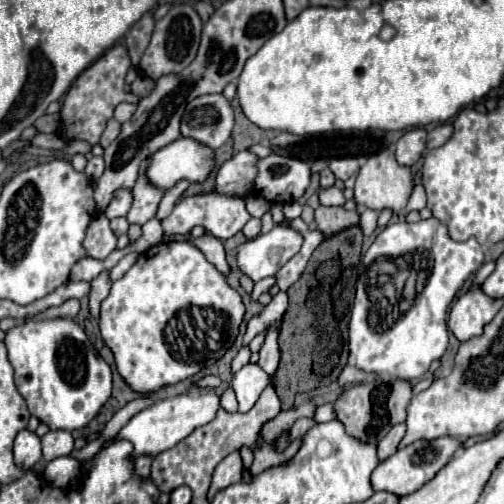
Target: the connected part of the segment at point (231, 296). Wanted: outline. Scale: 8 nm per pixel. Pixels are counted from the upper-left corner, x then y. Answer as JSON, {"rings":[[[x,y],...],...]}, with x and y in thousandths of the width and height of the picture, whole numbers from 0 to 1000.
{"rings":[[[323,478],[315,486],[304,486],[296,490],[292,498],[284,498],[272,514],[272,522],[240,550],[224,562],[220,569],[220,581],[216,589],[200,601],[200,625],[196,625],[196,653],[200,653],[200,669],[208,677],[208,685],[224,696],[228,704],[228,716],[232,716],[232,736],[240,740],[240,748],[252,756],[252,764],[260,764],[264,776],[272,780],[304,780],[312,772],[319,772],[323,764],[343,764],[351,756],[363,756],[379,744],[387,744],[391,736],[399,736],[403,728],[415,728],[423,724],[431,712],[438,712],[446,704],[446,696],[462,685],[470,661],[474,661],[474,645],[478,645],[478,633],[482,633],[482,621],[486,621],[486,605],[478,597],[478,585],[454,569],[450,554],[407,514],[407,506],[375,478]]]}

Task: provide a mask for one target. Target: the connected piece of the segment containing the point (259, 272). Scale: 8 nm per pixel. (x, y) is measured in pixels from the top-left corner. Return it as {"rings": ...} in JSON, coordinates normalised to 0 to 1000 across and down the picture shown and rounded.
{"rings":[[[550,446],[534,462],[490,474],[470,490],[470,530],[506,562],[542,550],[597,494],[597,478],[597,466],[573,446]]]}

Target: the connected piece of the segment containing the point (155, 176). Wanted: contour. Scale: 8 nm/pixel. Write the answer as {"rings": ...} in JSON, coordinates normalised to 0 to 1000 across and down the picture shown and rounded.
{"rings":[[[359,272],[315,296],[292,335],[292,351],[319,375],[343,371],[355,355],[403,359],[423,335],[423,300]]]}

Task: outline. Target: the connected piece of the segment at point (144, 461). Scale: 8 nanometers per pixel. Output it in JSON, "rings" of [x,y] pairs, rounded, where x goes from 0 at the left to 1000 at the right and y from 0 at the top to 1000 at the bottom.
{"rings":[[[284,903],[284,907],[268,911],[268,942],[276,942],[284,954],[296,946],[300,915],[304,915],[304,907],[296,907],[296,903]]]}

